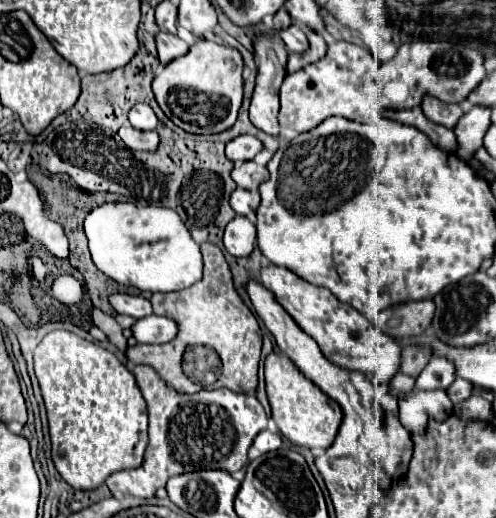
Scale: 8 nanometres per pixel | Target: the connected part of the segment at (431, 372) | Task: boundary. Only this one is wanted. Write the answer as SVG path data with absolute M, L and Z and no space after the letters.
M431 357L417 377L417 389L447 389L457 379L457 369L447 357Z

